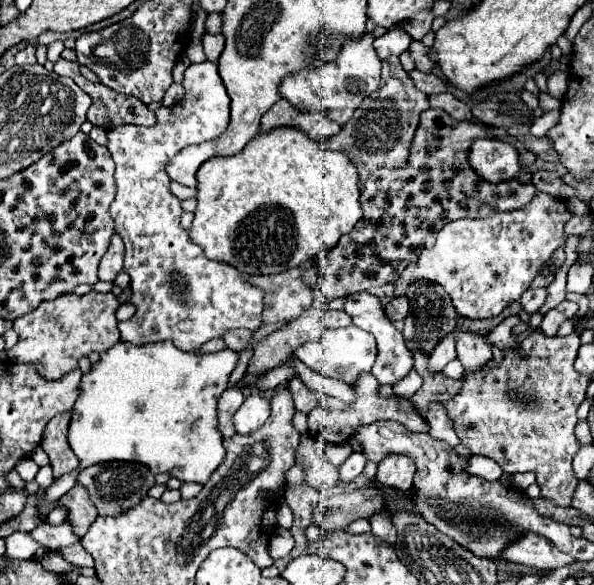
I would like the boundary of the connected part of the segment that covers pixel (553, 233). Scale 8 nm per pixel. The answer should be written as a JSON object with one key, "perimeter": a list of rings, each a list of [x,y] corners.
{"perimeter":[[[537,193],[529,205],[523,209],[513,209],[507,213],[493,213],[485,219],[457,219],[447,223],[439,235],[437,243],[431,249],[425,249],[415,263],[411,263],[395,283],[393,295],[405,295],[407,285],[417,279],[435,281],[445,287],[445,291],[451,295],[453,305],[457,305],[457,313],[467,319],[489,319],[503,313],[509,303],[519,301],[519,297],[531,287],[533,279],[539,275],[545,259],[553,255],[557,247],[565,245],[565,223],[575,217],[567,209],[567,201],[553,197],[549,193]]]}

